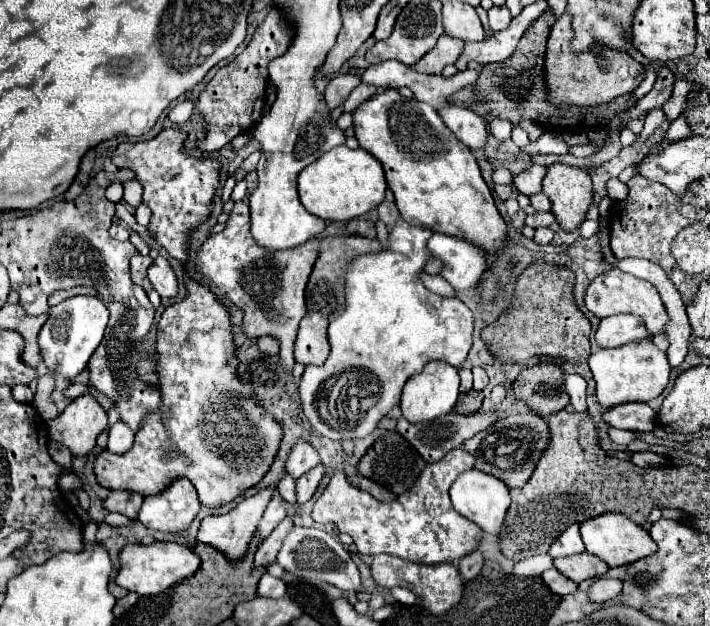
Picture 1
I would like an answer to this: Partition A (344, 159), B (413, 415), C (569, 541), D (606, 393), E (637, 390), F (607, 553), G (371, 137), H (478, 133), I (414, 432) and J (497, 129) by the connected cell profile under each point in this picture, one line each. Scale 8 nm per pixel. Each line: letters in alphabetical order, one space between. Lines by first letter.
A
B
C
D E
F
G
H
I
J

